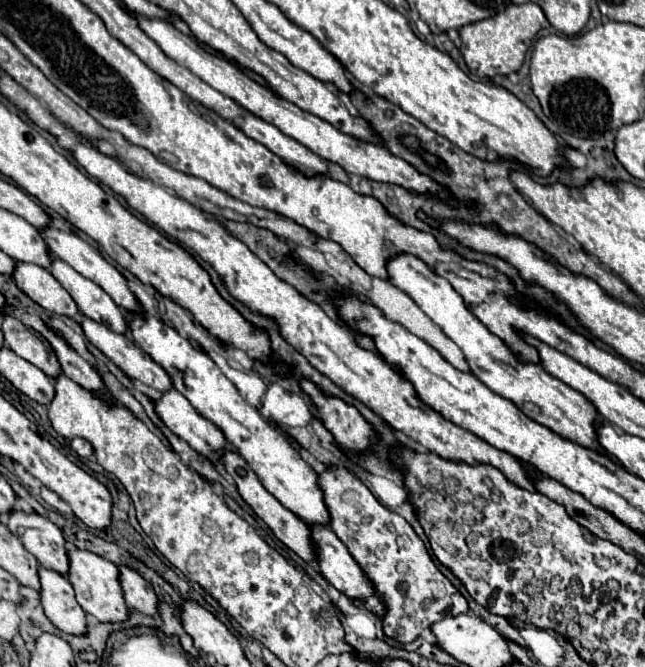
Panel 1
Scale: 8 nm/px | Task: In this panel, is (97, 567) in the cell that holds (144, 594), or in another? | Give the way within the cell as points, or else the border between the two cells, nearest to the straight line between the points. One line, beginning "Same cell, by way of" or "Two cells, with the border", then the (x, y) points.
Two cells, with the border (119, 567), (119, 580), (122, 586), (122, 593), (124, 593), (125, 600), (127, 601), (127, 604), (129, 605), (129, 608), (131, 608), (132, 611)

